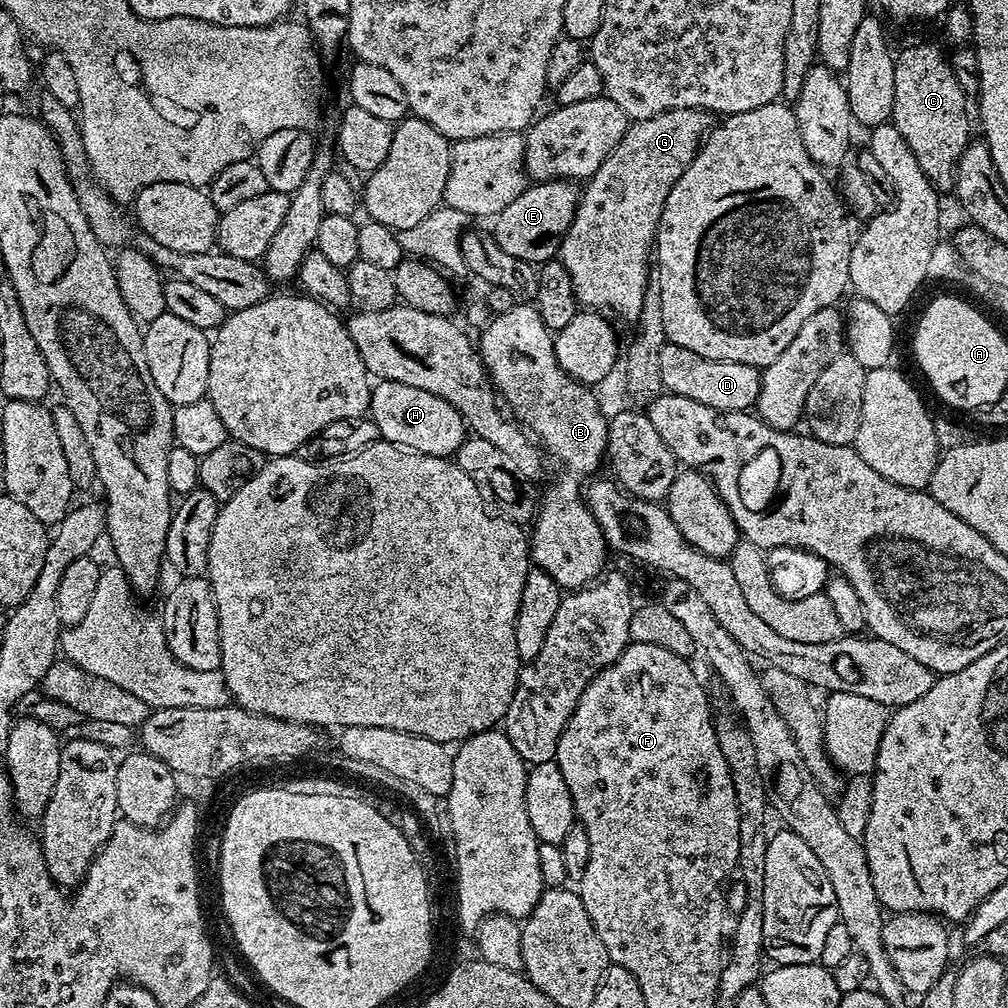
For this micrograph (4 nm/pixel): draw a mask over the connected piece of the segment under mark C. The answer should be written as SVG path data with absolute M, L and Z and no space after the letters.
M916 44L913 48L904 48L895 53L894 66L894 110L891 124L906 138L912 153L918 158L922 172L930 178L937 190L951 189L956 183L956 167L962 154L968 149L972 124L968 121L970 98L958 86L958 78L952 69L951 59L936 44Z

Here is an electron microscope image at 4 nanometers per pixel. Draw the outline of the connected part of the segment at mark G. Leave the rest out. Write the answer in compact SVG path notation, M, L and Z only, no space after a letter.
M675 108L674 110L666 110L657 116L651 116L645 120L629 123L621 141L614 146L613 152L606 157L597 172L589 176L586 180L586 183L583 185L585 188L582 188L578 196L576 217L571 226L568 227L567 232L564 233L564 238L560 241L560 250L558 253L559 260L566 266L566 270L576 287L576 299L585 309L599 310L605 314L611 314L613 317L621 316L622 319L630 320L630 322L636 322L639 315L642 314L643 296L647 292L650 281L650 257L654 252L656 231L660 225L664 203L674 186L674 182L678 182L678 178L682 178L686 166L690 166L690 162L696 156L696 153L700 151L701 143L710 131L708 120L710 120L709 113L702 112L699 108Z

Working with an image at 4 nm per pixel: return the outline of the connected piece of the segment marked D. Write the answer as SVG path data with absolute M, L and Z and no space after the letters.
M667 343L661 352L660 370L663 387L671 395L694 398L694 402L702 402L702 406L710 406L719 412L747 412L760 393L761 369L742 362L702 358L702 354L686 350L686 346Z

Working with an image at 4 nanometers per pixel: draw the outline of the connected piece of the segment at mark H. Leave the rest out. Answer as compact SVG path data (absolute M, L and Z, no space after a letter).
M381 380L373 383L368 411L378 426L381 440L410 452L452 458L466 435L464 419L446 398L438 398L438 394L430 394L430 390L418 390L418 386L406 386L406 382Z

